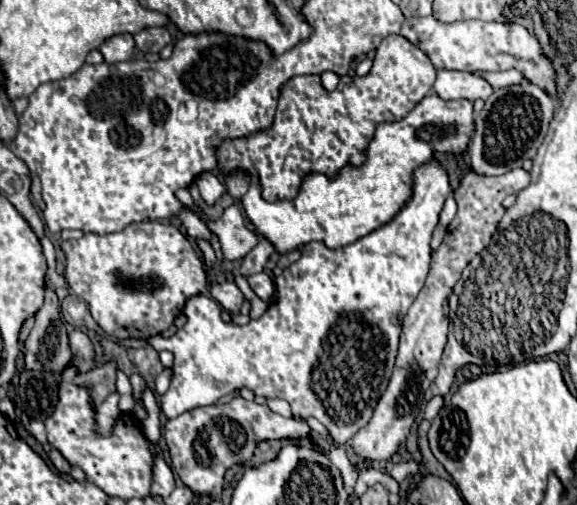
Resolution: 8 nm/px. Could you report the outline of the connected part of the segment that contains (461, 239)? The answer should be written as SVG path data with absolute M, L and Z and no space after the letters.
M517 168L503 176L477 176L469 172L461 182L461 186L455 190L455 202L459 208L457 216L447 226L443 244L431 254L431 270L427 282L403 318L399 354L389 386L385 394L379 398L371 422L363 430L359 430L351 440L351 446L361 458L371 462L375 460L391 462L391 458L401 452L401 444L407 438L407 428L411 432L411 426L415 424L415 418L419 414L419 406L423 404L423 394L429 388L431 380L437 376L441 352L447 342L447 328L449 328L447 298L453 292L453 284L459 282L463 268L473 260L473 256L477 256L489 244L505 212L505 208L501 206L503 198L509 194L517 194L527 184L529 184L529 174L523 168Z

